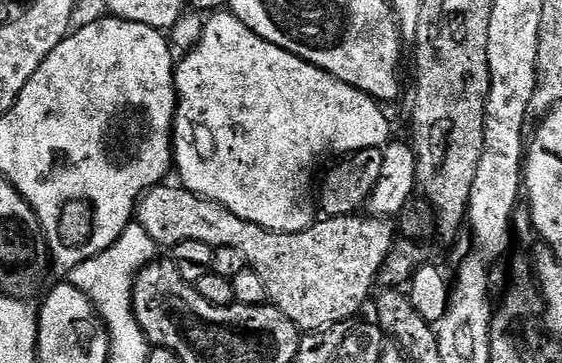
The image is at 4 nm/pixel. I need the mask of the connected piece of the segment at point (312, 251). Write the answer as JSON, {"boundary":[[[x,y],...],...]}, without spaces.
{"boundary":[[[162,183],[153,189],[150,189],[139,202],[135,217],[140,225],[151,235],[158,246],[172,247],[179,243],[187,243],[188,241],[202,241],[208,245],[212,245],[214,249],[219,247],[239,247],[239,251],[243,251],[243,255],[247,255],[249,260],[249,268],[254,269],[263,279],[263,283],[267,283],[267,291],[269,292],[269,301],[276,305],[279,311],[283,311],[283,315],[287,315],[287,319],[291,319],[291,323],[295,323],[298,329],[305,333],[316,333],[318,329],[329,329],[335,323],[340,321],[352,322],[353,316],[360,311],[365,305],[365,300],[374,292],[375,286],[378,284],[381,268],[387,259],[389,252],[393,250],[395,244],[395,236],[393,237],[392,220],[383,217],[374,217],[372,215],[354,215],[348,217],[330,217],[328,219],[314,220],[308,229],[299,231],[298,233],[276,233],[275,231],[267,231],[263,227],[259,227],[255,223],[249,223],[247,219],[241,219],[239,215],[235,215],[227,207],[220,205],[215,201],[208,201],[206,197],[195,195],[192,191],[184,187],[176,187],[177,189],[168,189],[168,184]]]}

